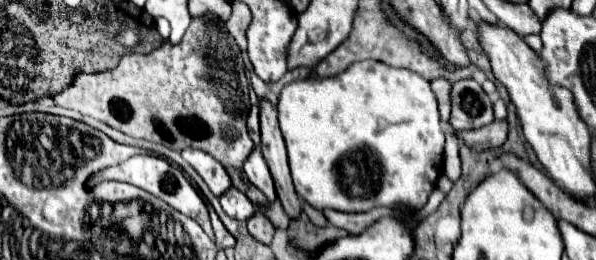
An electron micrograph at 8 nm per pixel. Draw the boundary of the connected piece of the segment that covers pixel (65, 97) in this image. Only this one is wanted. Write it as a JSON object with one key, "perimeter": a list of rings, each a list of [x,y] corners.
{"perimeter":[[[208,16],[200,20],[196,18],[192,20],[190,28],[186,30],[184,38],[178,44],[162,42],[150,54],[126,54],[120,60],[120,64],[108,72],[78,74],[72,86],[68,86],[66,90],[54,96],[54,104],[92,116],[128,136],[150,140],[172,150],[184,150],[184,148],[204,150],[212,154],[226,168],[234,188],[244,192],[256,206],[268,204],[262,192],[250,184],[250,180],[244,176],[244,170],[242,170],[244,160],[254,148],[246,130],[246,116],[250,110],[248,82],[244,78],[240,48],[234,42],[234,38],[226,32],[226,26],[222,22],[210,20]]]}

